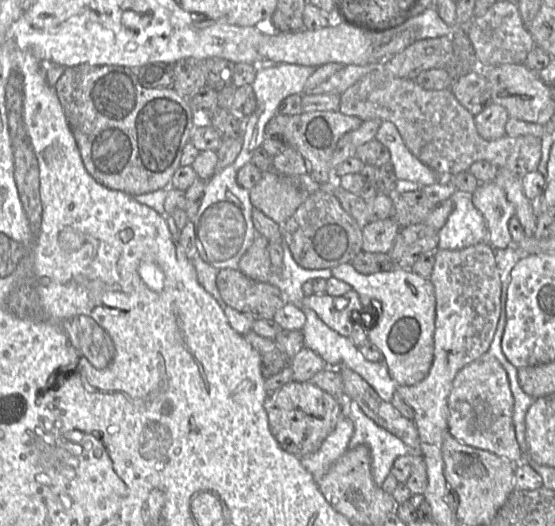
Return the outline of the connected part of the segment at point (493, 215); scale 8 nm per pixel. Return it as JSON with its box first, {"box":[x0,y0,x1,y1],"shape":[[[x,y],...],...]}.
{"box":[471,181,514,250],"shape":[[[496,181],[483,182],[471,194],[471,198],[486,222],[488,243],[495,250],[511,246],[508,221],[514,216],[514,208],[503,188]]]}

